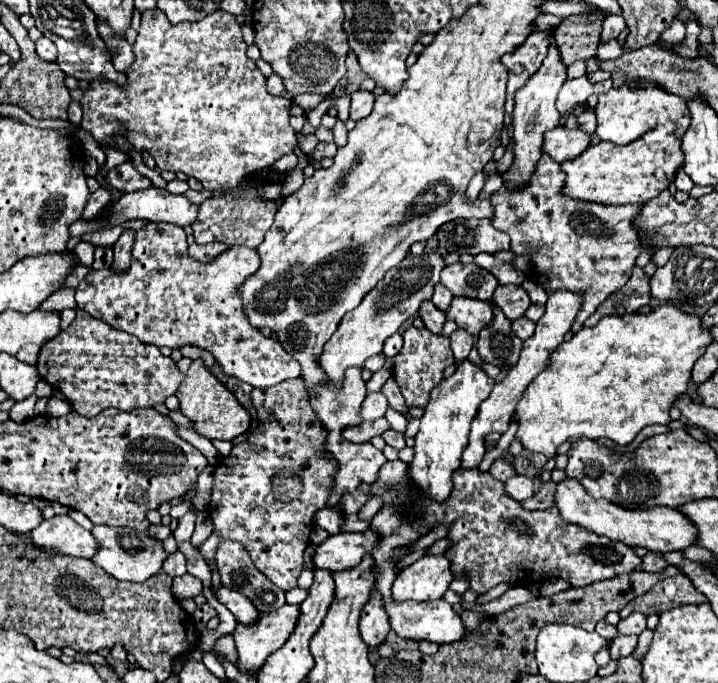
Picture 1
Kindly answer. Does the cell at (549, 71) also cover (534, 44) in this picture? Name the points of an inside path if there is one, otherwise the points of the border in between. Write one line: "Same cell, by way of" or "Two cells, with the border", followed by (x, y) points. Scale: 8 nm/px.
Two cells, with the border (511, 131), (514, 94), (527, 83), (543, 64), (543, 59), (547, 56), (547, 51), (550, 47), (550, 36), (553, 34)

